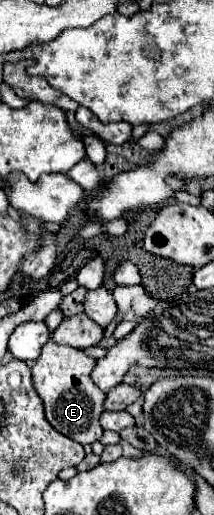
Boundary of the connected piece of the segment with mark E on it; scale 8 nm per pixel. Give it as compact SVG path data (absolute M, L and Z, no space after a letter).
M49 341L43 347L43 353L33 363L33 385L43 399L45 417L53 429L63 433L65 437L87 445L99 441L103 429L99 425L99 417L103 413L103 397L105 393L91 381L91 371L95 367L95 359L85 355L79 349L57 345Z

